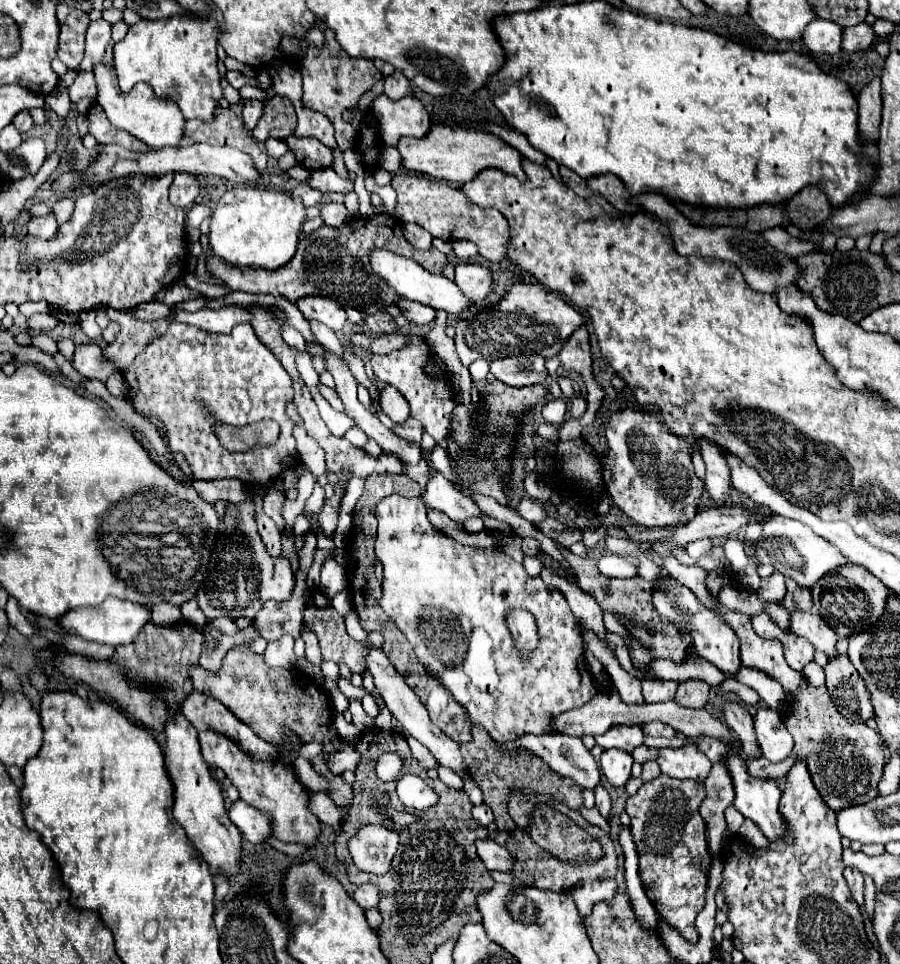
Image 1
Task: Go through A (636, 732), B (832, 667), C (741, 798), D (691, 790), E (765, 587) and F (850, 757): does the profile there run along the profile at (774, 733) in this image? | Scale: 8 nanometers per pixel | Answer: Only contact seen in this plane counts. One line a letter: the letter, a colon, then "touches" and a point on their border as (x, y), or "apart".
A: apart
B: apart
C: apart
D: apart
E: apart
F: touches (792, 738)

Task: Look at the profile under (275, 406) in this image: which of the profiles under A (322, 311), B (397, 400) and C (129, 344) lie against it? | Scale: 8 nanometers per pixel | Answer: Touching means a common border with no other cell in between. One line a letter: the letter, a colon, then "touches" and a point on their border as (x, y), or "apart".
A: apart
B: apart
C: touches (149, 344)

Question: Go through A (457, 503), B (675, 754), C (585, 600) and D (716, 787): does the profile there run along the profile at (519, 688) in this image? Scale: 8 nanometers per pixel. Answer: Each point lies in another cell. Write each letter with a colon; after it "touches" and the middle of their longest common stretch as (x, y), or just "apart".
A: touches (422, 503)
B: apart
C: touches (564, 598)
D: apart

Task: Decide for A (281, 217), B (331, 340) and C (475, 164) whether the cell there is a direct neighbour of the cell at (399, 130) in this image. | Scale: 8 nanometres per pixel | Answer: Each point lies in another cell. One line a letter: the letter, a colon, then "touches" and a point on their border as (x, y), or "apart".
A: apart
B: apart
C: touches (413, 136)

